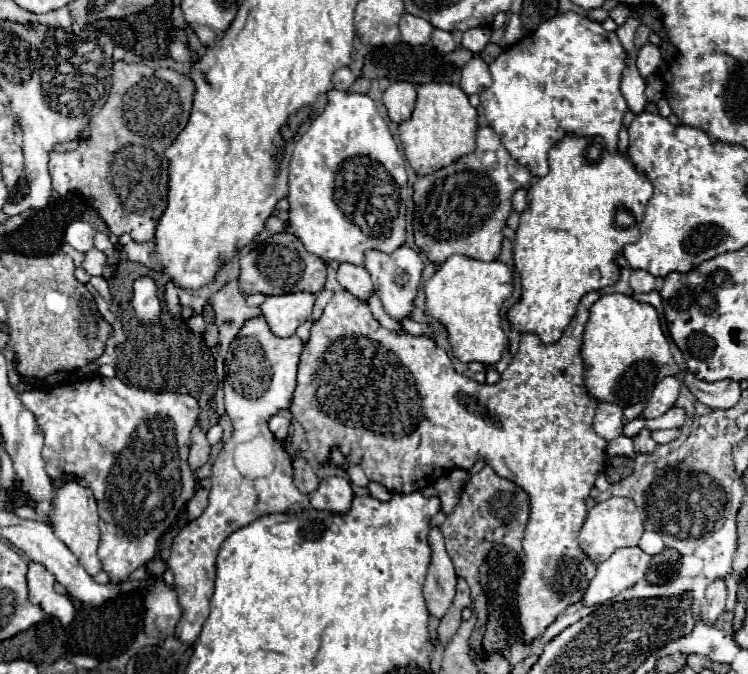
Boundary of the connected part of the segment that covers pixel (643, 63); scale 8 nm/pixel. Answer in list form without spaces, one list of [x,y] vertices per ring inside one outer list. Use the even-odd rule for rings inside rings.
[[[647,42],[641,50],[639,50],[639,56],[637,56],[637,68],[641,72],[643,78],[647,76],[653,76],[659,72],[659,68],[663,66],[663,58],[661,58],[661,52],[655,44]]]

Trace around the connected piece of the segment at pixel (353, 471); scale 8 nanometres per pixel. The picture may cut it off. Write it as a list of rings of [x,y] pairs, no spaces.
[[[353,464],[353,468],[347,468],[347,476],[357,486],[367,486],[367,482],[369,482],[367,476],[365,476],[365,472],[363,472],[363,468],[359,464]]]

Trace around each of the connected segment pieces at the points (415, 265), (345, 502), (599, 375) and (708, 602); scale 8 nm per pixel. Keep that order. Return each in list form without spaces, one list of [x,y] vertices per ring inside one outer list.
[[[407,246],[397,248],[393,254],[383,254],[383,252],[377,252],[377,250],[369,250],[365,254],[365,268],[371,274],[371,280],[375,284],[375,294],[379,296],[385,312],[393,320],[401,322],[401,320],[413,316],[415,296],[417,296],[417,288],[419,288],[419,282],[421,282],[423,266],[425,264],[423,264],[421,256],[413,248],[407,248]]]
[[[327,476],[319,482],[317,490],[309,494],[311,506],[317,510],[329,510],[345,514],[353,500],[351,482],[343,476]]]
[[[605,294],[589,308],[581,356],[587,392],[601,402],[611,402],[621,408],[647,400],[663,378],[685,372],[671,354],[657,310],[625,294]]]
[[[717,580],[705,592],[705,600],[701,602],[701,620],[705,622],[707,620],[705,614],[709,614],[709,622],[713,624],[717,622],[723,610],[725,610],[725,582]]]

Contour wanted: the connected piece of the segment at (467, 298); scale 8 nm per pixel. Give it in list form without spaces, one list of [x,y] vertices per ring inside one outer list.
[[[451,256],[425,284],[427,312],[447,326],[449,342],[461,362],[493,366],[501,360],[509,338],[503,330],[501,308],[513,296],[513,272],[501,260],[481,262],[469,256]]]

